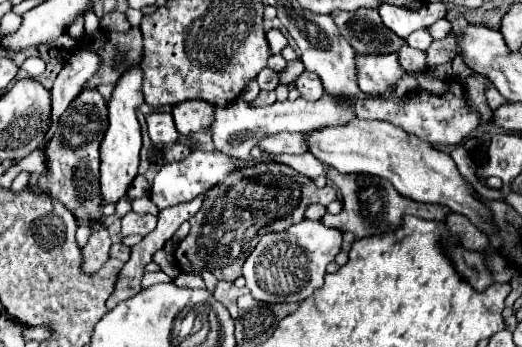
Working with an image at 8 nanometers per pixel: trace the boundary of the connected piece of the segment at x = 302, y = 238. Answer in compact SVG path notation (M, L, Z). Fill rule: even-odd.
M304 219L288 231L268 233L244 263L246 287L252 297L264 303L300 303L322 287L326 265L334 261L342 247L342 231L322 225L320 221Z

